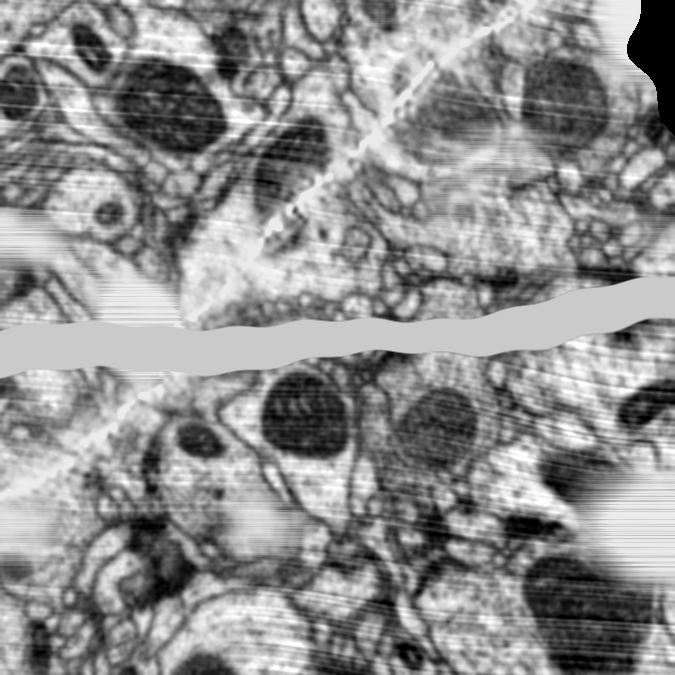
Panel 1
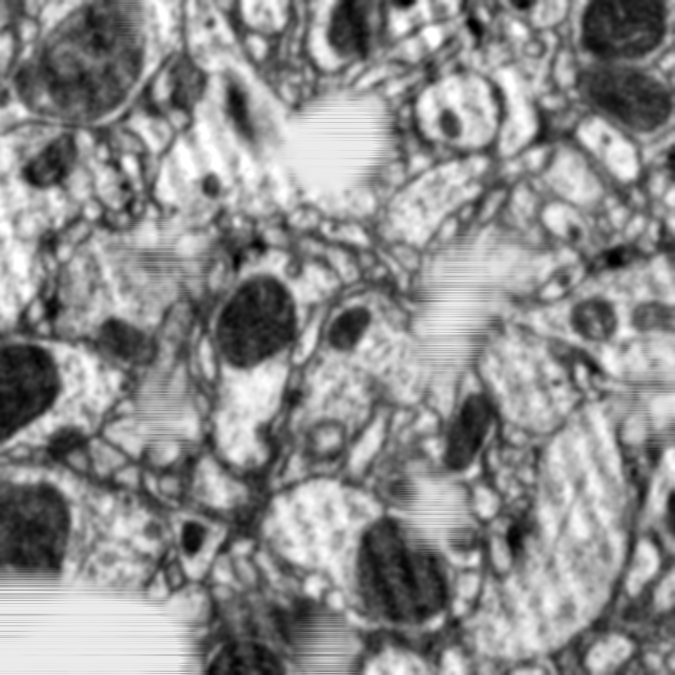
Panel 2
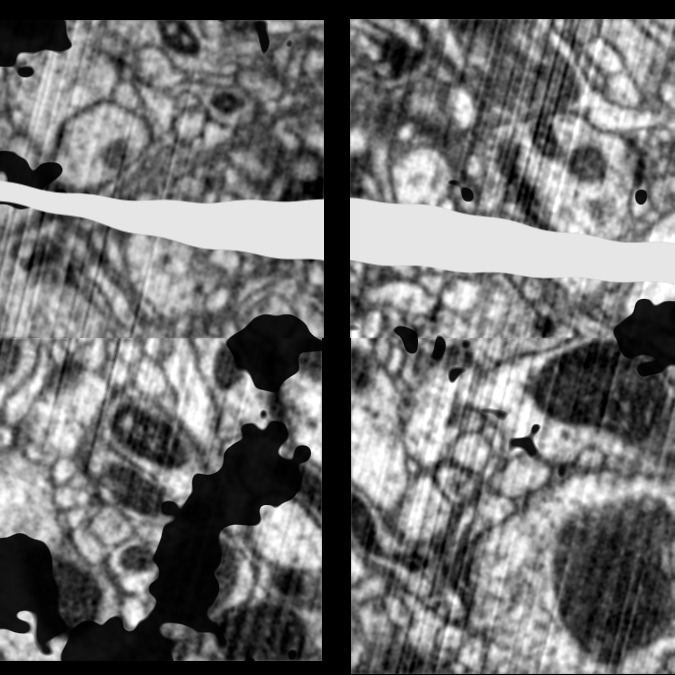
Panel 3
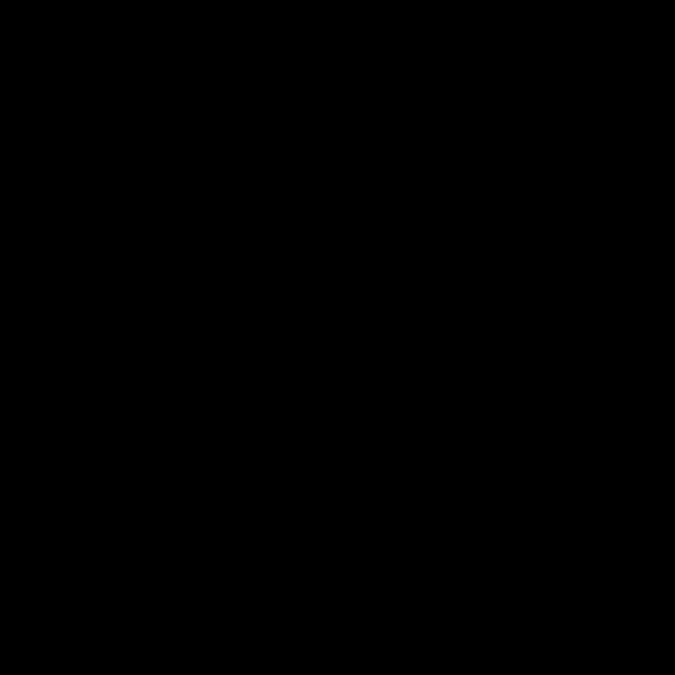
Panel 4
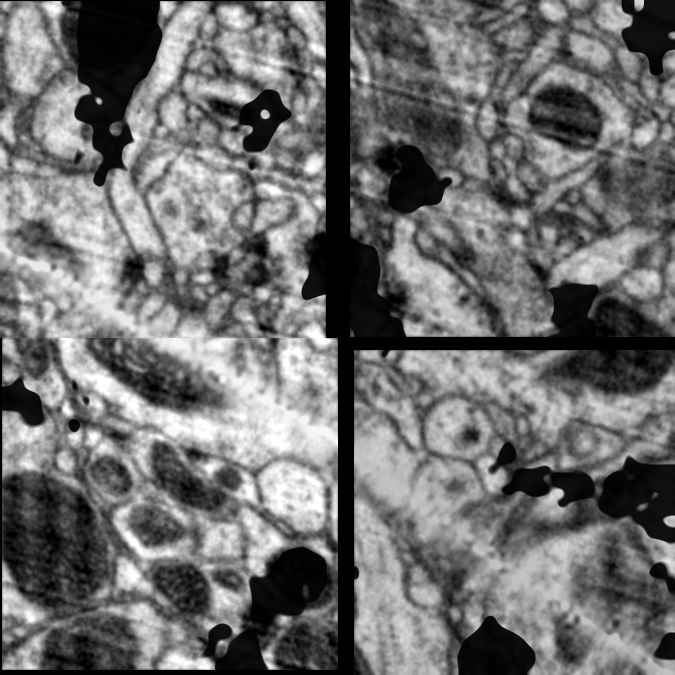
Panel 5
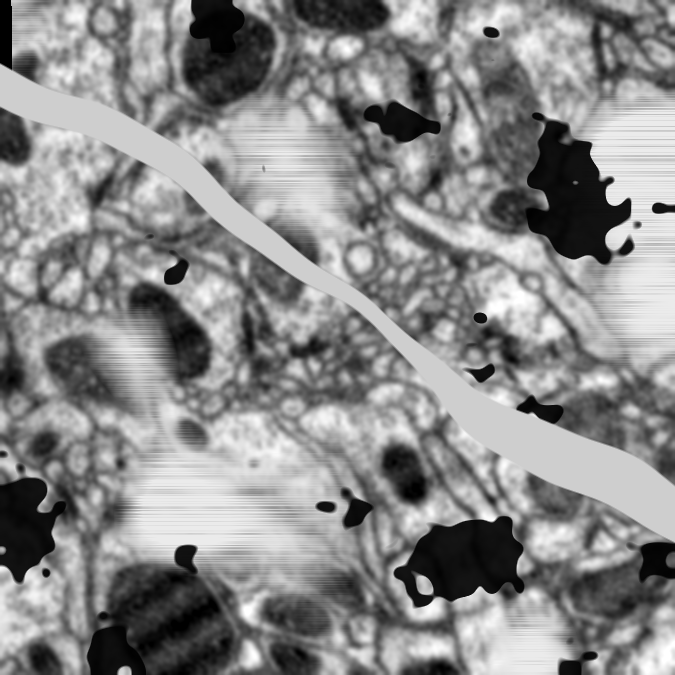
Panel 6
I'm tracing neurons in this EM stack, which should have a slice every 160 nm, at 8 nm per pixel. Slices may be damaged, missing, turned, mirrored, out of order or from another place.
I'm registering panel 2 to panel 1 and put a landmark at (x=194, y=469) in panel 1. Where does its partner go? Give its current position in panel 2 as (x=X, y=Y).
(x=376, y=340)

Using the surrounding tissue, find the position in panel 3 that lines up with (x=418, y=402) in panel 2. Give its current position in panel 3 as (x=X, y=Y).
(x=157, y=435)

